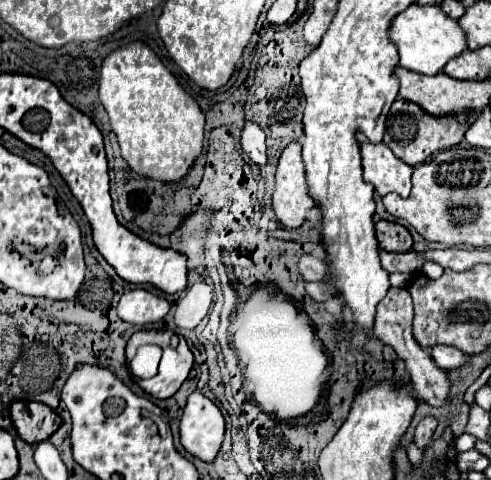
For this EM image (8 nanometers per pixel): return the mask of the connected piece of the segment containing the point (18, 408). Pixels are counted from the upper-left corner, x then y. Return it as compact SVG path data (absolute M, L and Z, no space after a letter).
M15 400L9 406L9 414L19 438L35 444L47 440L61 424L61 418L41 402Z

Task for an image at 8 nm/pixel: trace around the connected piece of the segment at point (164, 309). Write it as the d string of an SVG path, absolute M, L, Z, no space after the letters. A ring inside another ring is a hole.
M145 288L127 290L117 306L117 314L121 320L139 326L157 322L165 318L167 312L169 312L169 302L163 296Z

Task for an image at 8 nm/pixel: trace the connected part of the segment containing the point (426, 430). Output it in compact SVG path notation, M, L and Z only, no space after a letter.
M425 416L425 418L417 424L417 428L415 428L413 442L415 442L419 448L425 448L425 446L429 444L435 428L437 428L437 420L435 420L433 416Z

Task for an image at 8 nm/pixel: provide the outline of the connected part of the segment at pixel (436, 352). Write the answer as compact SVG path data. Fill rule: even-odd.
M437 344L437 346L429 348L429 356L443 370L451 370L451 368L459 368L459 366L467 364L467 356L461 350L455 350L451 346Z

